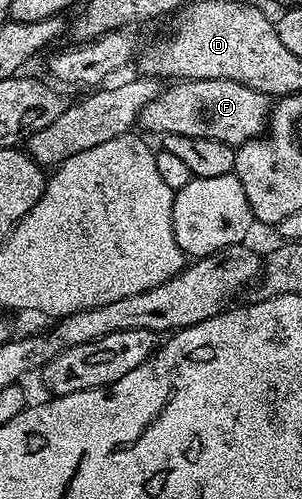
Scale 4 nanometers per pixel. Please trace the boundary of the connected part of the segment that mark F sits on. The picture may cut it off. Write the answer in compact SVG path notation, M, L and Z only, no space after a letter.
M194 78L176 80L169 86L172 87L169 90L168 87L161 89L159 96L150 100L146 108L142 108L138 123L141 131L149 130L157 136L166 134L202 136L222 140L239 148L248 139L261 137L265 133L274 110L269 95L254 88L246 88L246 84L238 84L234 80Z

